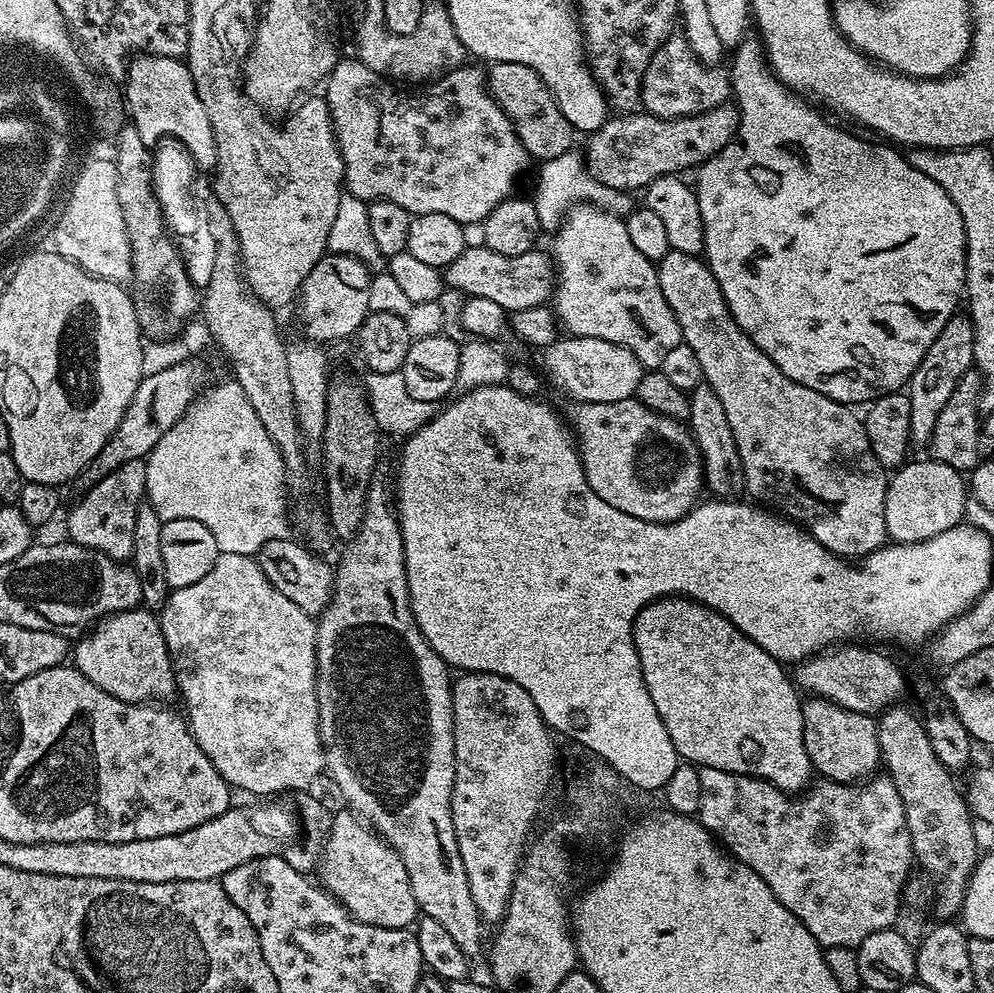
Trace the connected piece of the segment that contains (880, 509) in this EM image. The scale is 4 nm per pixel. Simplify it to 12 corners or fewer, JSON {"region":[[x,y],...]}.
{"region":[[700,256],[656,273],[744,487],[835,556],[888,540],[863,419],[786,378]]}

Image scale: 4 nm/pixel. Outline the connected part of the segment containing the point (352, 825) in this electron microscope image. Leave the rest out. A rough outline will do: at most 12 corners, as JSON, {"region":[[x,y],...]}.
{"region":[[333,815],[319,883],[355,920],[411,929],[420,907],[395,850]]}

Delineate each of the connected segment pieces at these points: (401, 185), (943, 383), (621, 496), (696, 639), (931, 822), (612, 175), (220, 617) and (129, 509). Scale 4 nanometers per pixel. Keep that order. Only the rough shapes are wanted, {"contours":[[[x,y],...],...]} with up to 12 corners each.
{"contours":[[[483,67],[326,77],[343,187],[483,222],[530,165]],[[967,315],[942,326],[906,385],[911,443],[927,445],[974,364]],[[635,398],[577,403],[590,490],[655,524],[696,507],[687,423]],[[682,596],[632,637],[681,761],[809,787],[785,665]],[[904,706],[876,720],[915,863],[948,922],[976,869],[957,777]],[[731,103],[662,120],[605,120],[582,155],[602,186],[632,194],[699,169],[732,141]],[[221,552],[158,612],[233,789],[325,771],[316,620]],[[144,460],[118,466],[68,512],[68,536],[127,561]]]}

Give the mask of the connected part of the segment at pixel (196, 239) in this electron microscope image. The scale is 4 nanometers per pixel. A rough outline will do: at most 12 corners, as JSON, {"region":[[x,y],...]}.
{"region":[[180,139],[153,147],[152,185],[164,226],[198,290],[217,247],[198,169]]}

